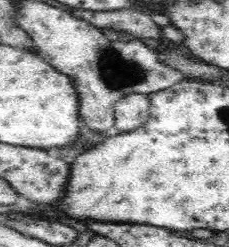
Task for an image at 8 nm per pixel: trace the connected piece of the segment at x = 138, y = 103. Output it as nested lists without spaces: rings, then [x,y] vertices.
[[[129,94],[118,100],[114,106],[112,132],[131,132],[147,122],[150,112],[148,95]]]

